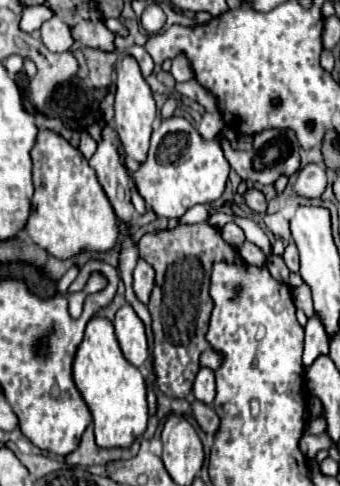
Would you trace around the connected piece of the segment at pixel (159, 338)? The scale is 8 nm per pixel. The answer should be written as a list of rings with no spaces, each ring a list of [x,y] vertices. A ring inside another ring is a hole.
[[[180,224],[172,230],[146,232],[140,238],[138,248],[140,258],[144,258],[156,270],[156,284],[148,308],[154,330],[154,372],[158,376],[158,390],[172,398],[186,398],[200,368],[198,358],[210,346],[204,338],[212,312],[208,294],[210,264],[214,260],[234,262],[238,254],[222,240],[220,230],[208,224]]]

